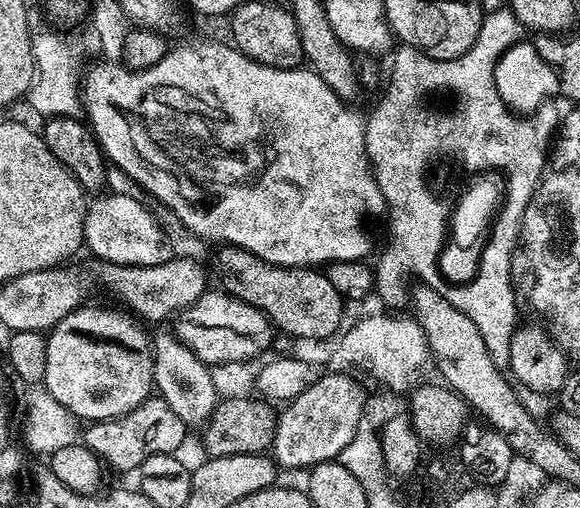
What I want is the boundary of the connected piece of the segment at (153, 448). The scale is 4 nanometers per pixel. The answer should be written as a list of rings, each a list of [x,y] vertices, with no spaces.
[[[149,397],[137,409],[115,419],[100,419],[92,422],[91,427],[82,432],[83,446],[94,451],[106,464],[107,462],[119,471],[134,472],[149,457],[169,455],[178,452],[179,446],[187,439],[189,428],[186,423],[169,409],[162,397]]]

